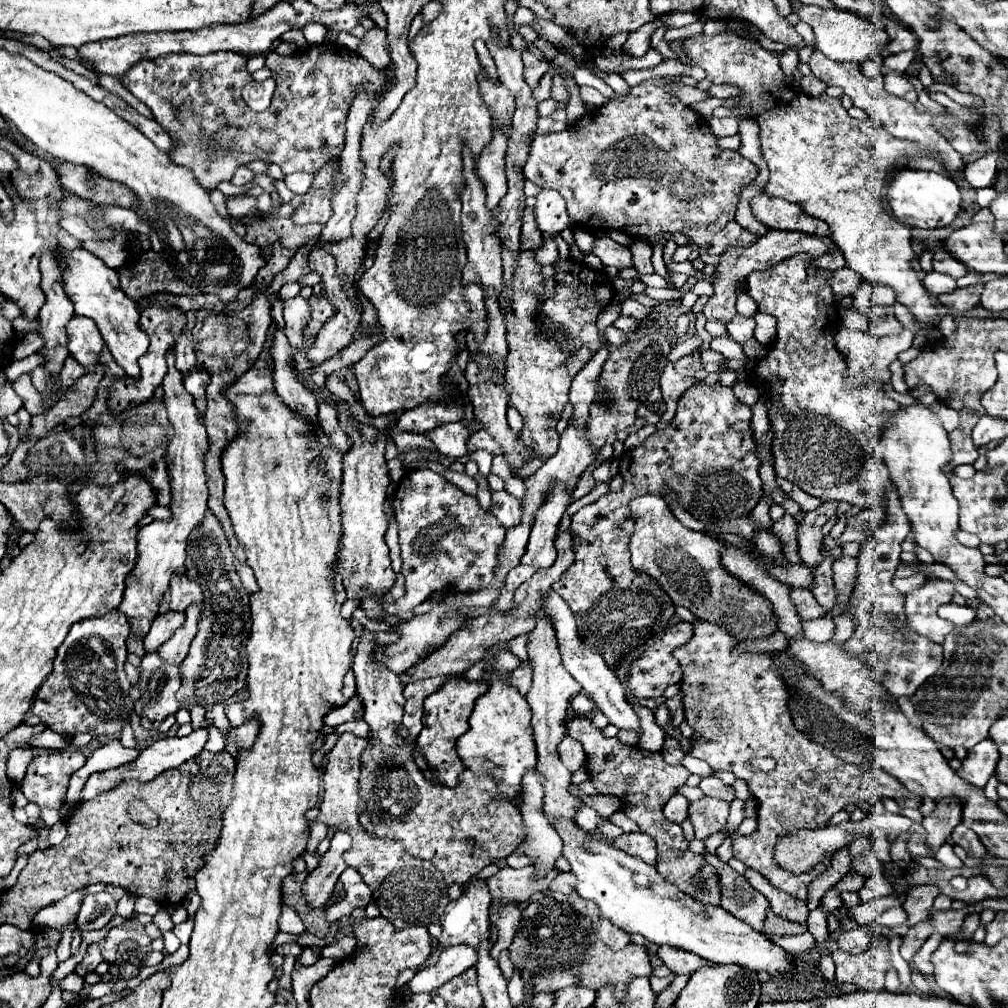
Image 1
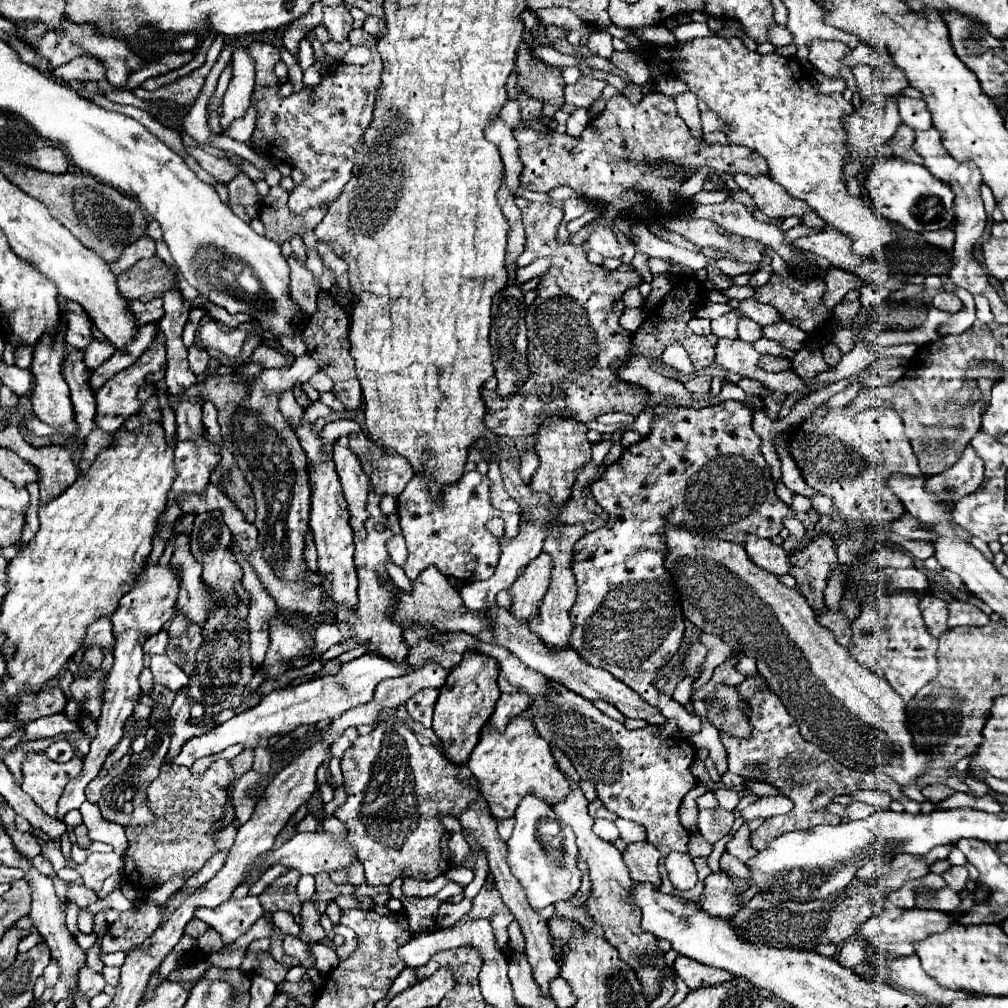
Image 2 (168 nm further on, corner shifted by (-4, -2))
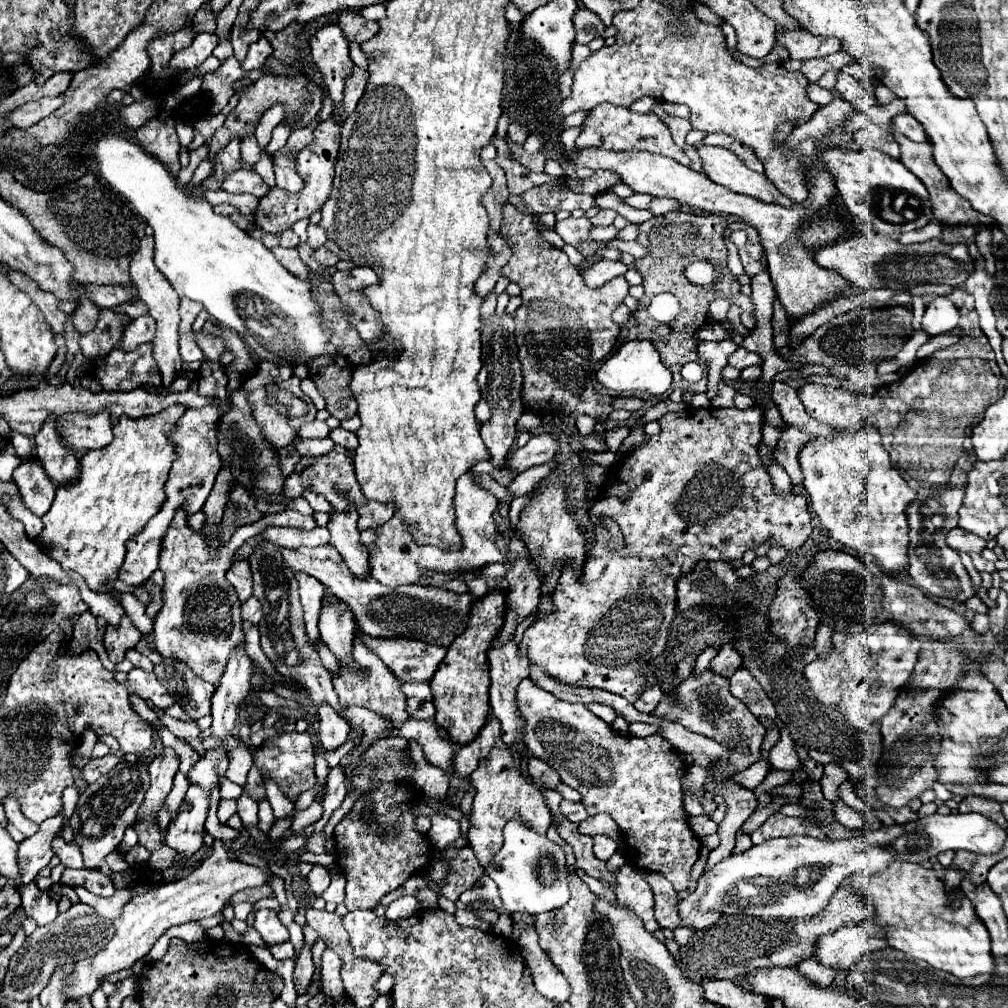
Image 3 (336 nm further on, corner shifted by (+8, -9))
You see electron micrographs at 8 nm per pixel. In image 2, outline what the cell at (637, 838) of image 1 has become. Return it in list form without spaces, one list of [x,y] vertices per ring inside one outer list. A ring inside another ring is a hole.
[[[648,841],[630,843],[624,851],[624,863],[630,871],[630,877],[642,883],[650,881],[656,887],[660,887],[658,859],[660,859],[660,851],[656,851],[656,847],[652,847]]]

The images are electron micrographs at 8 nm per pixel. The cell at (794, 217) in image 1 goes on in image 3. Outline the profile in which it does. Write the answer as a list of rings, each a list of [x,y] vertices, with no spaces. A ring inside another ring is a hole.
[[[692,146],[702,162],[702,172],[716,184],[722,184],[738,194],[754,196],[762,202],[772,202],[780,206],[792,206],[794,202],[780,194],[780,190],[766,178],[750,170],[736,154],[722,146]]]

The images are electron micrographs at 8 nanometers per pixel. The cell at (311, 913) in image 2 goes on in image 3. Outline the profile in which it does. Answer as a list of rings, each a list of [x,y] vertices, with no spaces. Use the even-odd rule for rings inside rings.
[[[304,944],[302,952],[296,958],[296,968],[294,968],[294,984],[296,984],[296,992],[306,994],[310,984],[312,984],[312,974],[314,974],[314,962],[312,962],[312,950],[308,944]]]

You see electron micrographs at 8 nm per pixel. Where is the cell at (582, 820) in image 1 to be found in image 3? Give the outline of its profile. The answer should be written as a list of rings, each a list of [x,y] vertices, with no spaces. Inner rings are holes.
[[[594,836],[594,854],[596,854],[596,858],[606,862],[616,850],[618,850],[618,844],[614,840],[610,840],[608,836]]]

